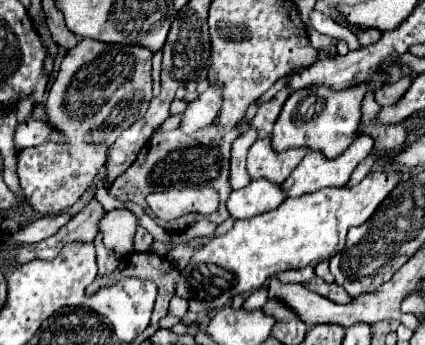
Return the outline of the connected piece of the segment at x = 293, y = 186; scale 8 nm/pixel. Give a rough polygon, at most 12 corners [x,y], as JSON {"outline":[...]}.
{"outline":[[364,134],[338,158],[308,152],[282,188],[302,196],[346,186],[372,152]]}

